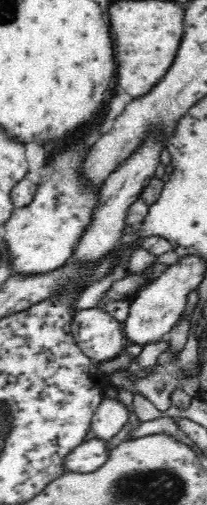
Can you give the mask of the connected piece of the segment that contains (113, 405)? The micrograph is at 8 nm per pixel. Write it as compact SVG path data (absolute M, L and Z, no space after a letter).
M104 397L92 417L90 430L109 441L129 421L129 408L118 397Z

